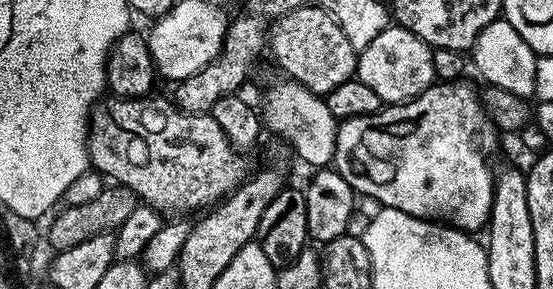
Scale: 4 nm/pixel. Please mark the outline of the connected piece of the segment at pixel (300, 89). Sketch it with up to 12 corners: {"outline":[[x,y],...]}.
{"outline":[[280,78],[262,108],[266,128],[312,170],[336,158],[324,96]]}

